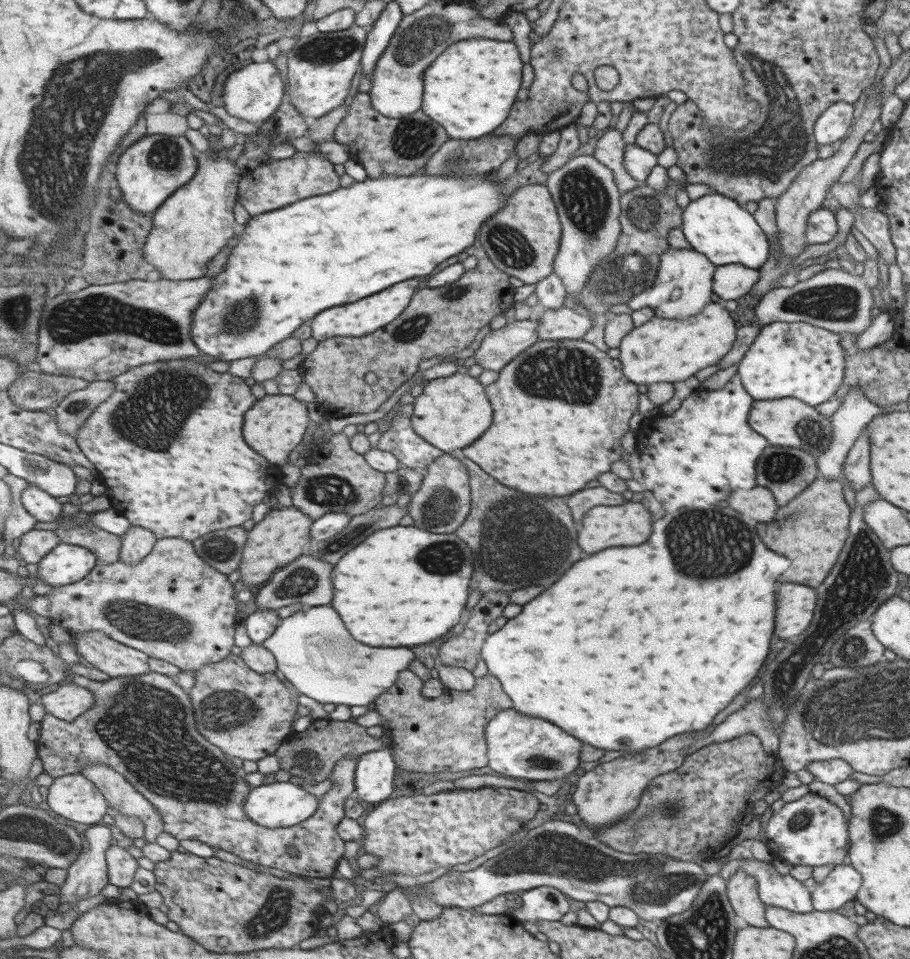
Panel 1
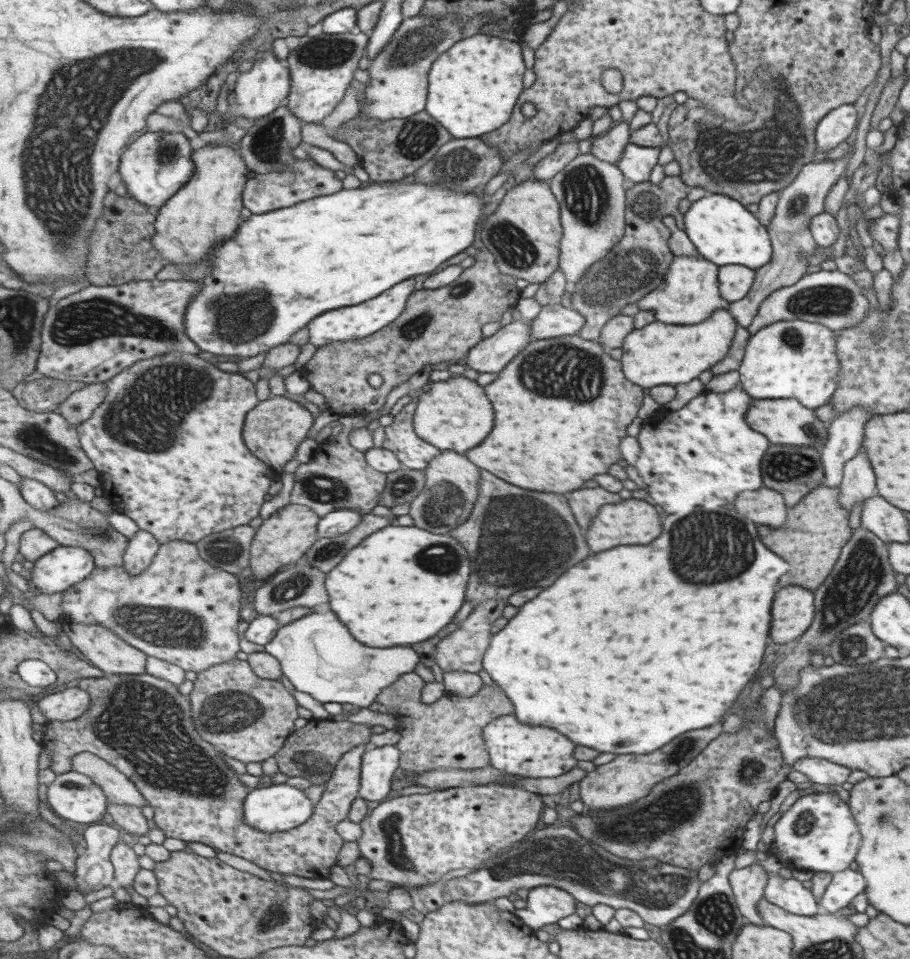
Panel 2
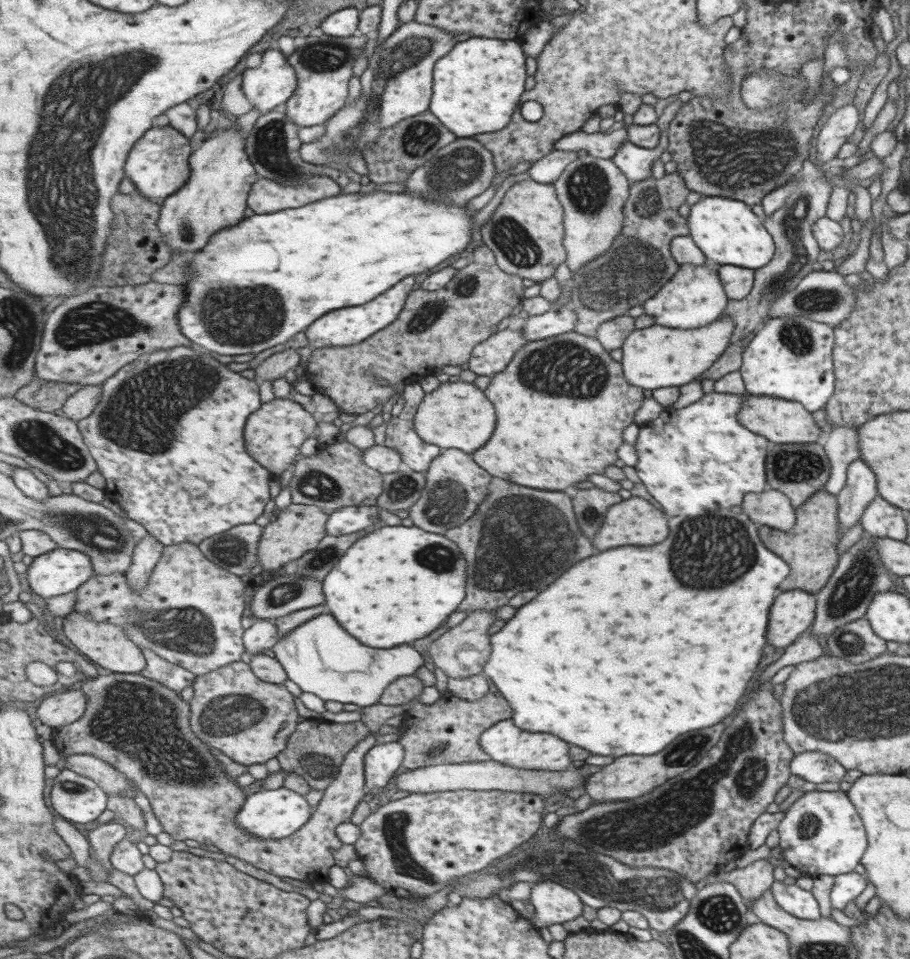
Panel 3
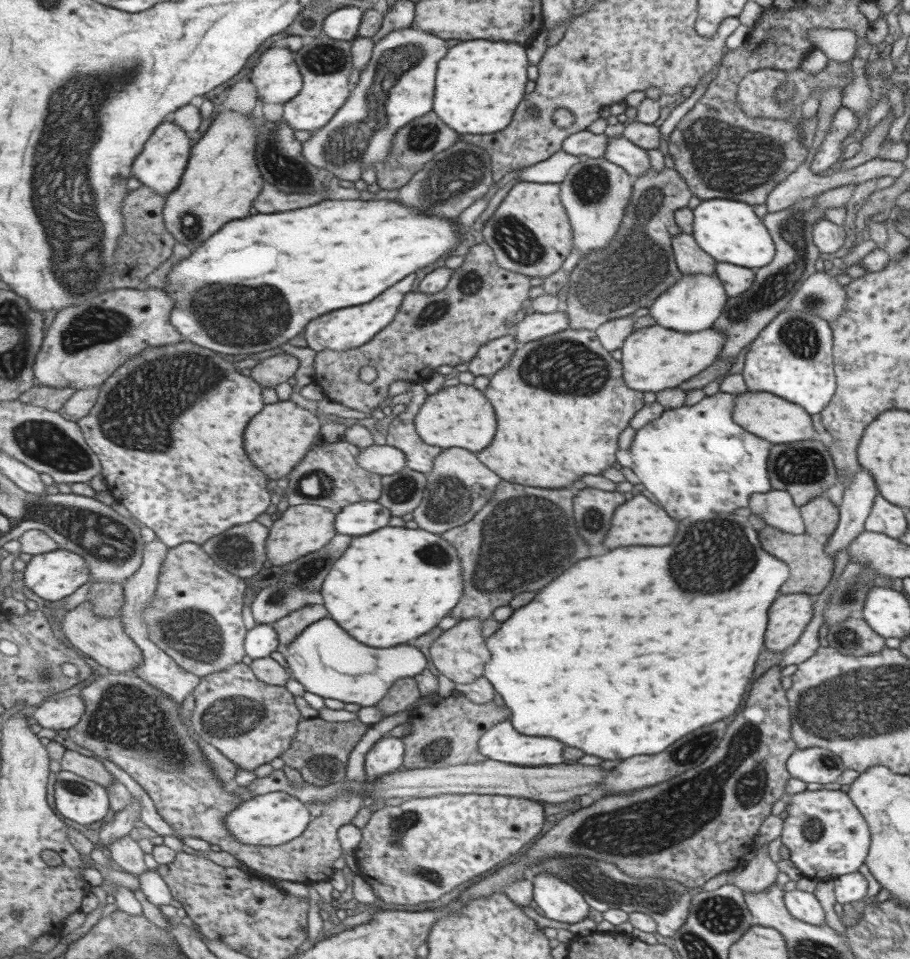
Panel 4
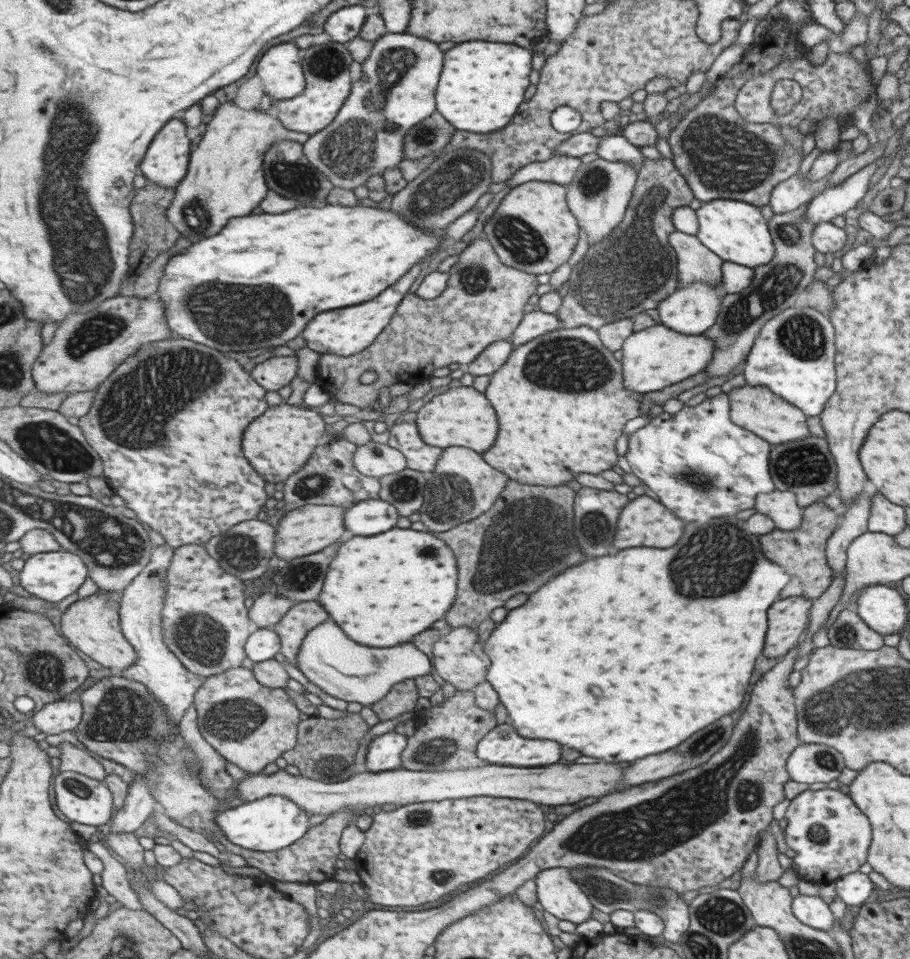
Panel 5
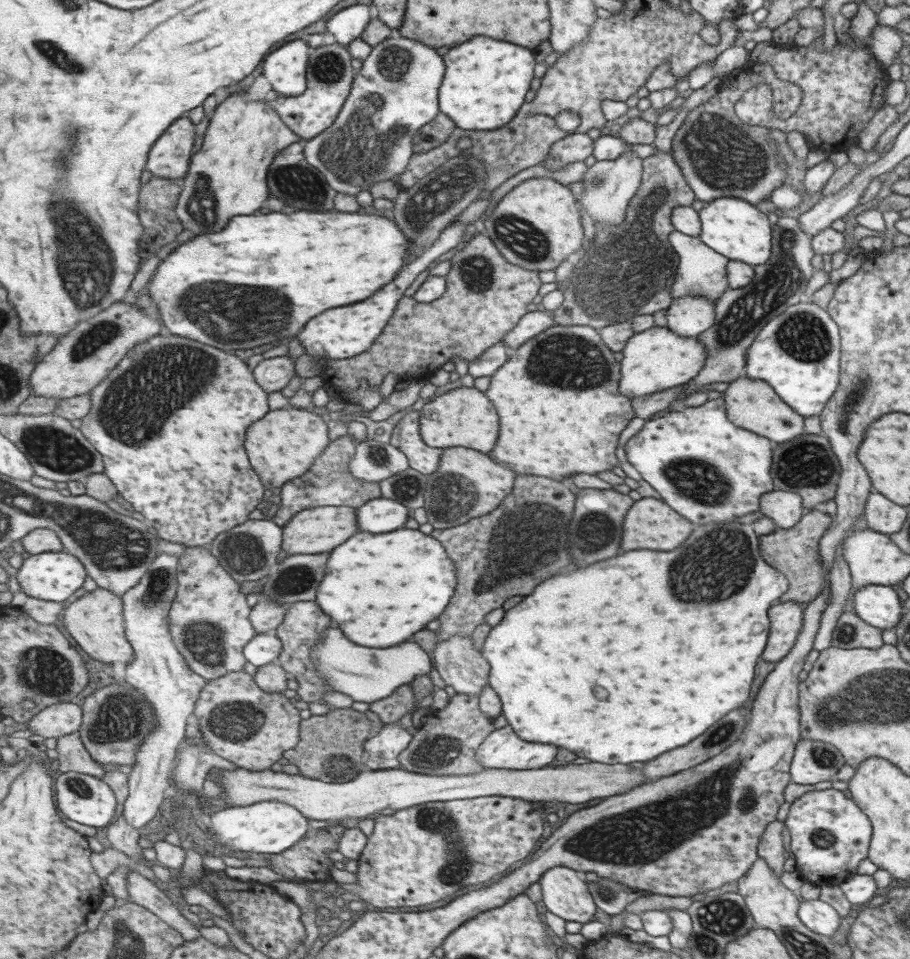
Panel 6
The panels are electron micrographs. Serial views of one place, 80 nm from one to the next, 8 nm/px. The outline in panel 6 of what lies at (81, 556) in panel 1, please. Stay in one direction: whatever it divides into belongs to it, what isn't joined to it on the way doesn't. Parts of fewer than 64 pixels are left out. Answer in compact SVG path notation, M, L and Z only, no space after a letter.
M63 551L30 555L23 560L22 566L15 573L21 590L30 597L64 604L85 584L88 576L88 570L80 557Z

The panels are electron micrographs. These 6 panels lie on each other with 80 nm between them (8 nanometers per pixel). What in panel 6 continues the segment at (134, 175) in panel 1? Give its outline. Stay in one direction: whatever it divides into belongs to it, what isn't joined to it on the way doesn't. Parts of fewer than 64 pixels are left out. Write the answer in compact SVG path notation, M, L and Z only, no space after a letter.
M187 116L176 120L153 145L147 169L161 180L182 180L191 166L195 134L195 124Z

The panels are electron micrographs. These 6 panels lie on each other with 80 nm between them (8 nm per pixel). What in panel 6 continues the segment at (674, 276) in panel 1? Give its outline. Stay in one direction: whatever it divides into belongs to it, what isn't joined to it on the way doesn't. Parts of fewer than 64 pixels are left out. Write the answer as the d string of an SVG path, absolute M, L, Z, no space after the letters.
M682 296L665 308L666 327L679 336L696 338L714 321L716 304L704 296Z

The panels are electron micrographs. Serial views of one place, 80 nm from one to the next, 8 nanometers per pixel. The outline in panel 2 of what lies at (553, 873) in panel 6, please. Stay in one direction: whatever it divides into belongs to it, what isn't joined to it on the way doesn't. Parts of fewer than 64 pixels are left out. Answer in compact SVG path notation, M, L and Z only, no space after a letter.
M540 886L528 890L525 908L514 910L515 915L529 928L555 924L558 920L575 913L575 899L564 889Z

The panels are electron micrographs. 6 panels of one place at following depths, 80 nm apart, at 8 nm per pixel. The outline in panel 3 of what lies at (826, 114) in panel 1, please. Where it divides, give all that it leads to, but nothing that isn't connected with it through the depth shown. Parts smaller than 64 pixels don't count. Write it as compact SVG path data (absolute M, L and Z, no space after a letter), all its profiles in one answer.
M844 105L835 110L819 130L816 141L817 162L829 162L835 158L841 145L857 128L859 114L853 105Z

